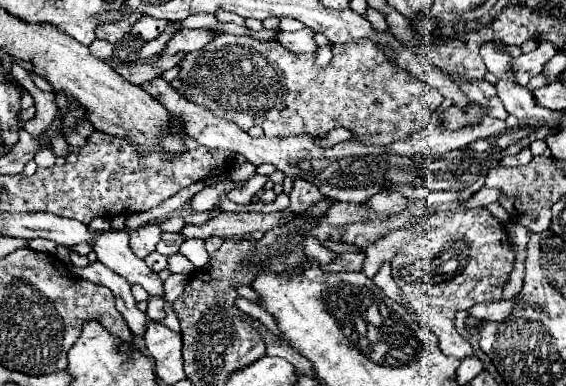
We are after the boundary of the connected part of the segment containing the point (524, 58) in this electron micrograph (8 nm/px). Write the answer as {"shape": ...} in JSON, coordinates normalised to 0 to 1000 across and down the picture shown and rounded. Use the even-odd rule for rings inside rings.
{"shape":[[[945,127],[942,137],[910,148],[910,153],[899,163],[899,179],[906,184],[913,220],[931,220],[931,210],[935,210],[938,199],[945,199],[945,194],[956,189],[956,174],[959,174],[963,158],[966,158],[966,148],[956,142],[952,127]]]}

